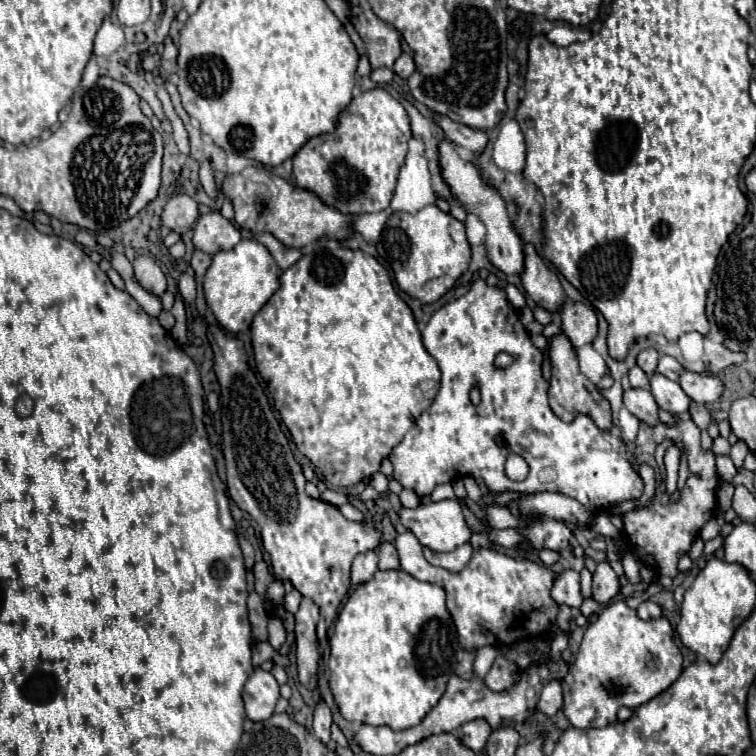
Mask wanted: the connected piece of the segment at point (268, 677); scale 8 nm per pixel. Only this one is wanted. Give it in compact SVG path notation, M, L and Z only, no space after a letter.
M255 669L243 689L245 713L251 721L265 721L273 715L275 703L279 699L279 685L269 671Z

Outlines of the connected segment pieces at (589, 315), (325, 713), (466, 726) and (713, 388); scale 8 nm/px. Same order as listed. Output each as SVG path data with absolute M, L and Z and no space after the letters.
M565 303L561 309L563 333L569 337L571 345L583 347L595 341L597 337L597 315L591 307L583 303Z
M319 703L315 707L313 731L331 731L331 711L329 711L329 707L325 703Z
M475 719L475 721L463 723L457 729L457 737L461 739L461 743L465 747L469 747L471 751L475 751L475 753L485 749L489 735L491 735L491 727L489 727L489 723L485 719Z
M687 369L681 371L679 385L697 403L713 403L713 401L719 399L719 395L723 391L723 385L717 377L693 373L693 371L687 371Z

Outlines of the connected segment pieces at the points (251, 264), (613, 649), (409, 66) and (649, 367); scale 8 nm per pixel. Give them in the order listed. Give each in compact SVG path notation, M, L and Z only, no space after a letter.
M241 241L229 251L219 251L213 255L213 263L205 273L205 299L217 321L229 333L241 333L251 327L255 313L269 301L277 291L279 269L271 253L259 241Z
M623 599L611 601L597 617L597 621L591 623L589 629L585 631L575 663L569 667L569 673L565 675L565 679L561 679L563 713L573 727L579 727L579 729L605 727L617 719L619 707L637 709L639 705L651 701L655 695L663 693L673 681L677 681L681 671L683 671L683 657L679 647L673 641L673 631L669 621L665 617L643 621L637 617L635 609L625 605Z
M401 53L401 57L395 61L395 65L393 65L393 71L401 77L401 79L407 79L413 71L415 71L415 61L413 61L413 57L411 55L407 55L407 53Z
M643 349L643 351L637 355L637 365L647 373L647 377L651 377L651 375L655 373L657 359L659 359L659 353L657 353L655 349Z

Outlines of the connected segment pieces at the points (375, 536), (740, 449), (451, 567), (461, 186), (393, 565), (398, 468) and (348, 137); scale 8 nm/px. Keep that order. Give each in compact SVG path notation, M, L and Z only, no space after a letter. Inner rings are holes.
M207 325L207 335L215 353L213 371L221 385L221 421L223 421L223 453L227 463L227 491L231 499L247 511L261 529L261 541L269 553L273 575L279 581L289 580L293 587L304 597L315 601L320 610L320 620L316 633L319 640L326 638L327 631L334 618L341 599L349 589L349 567L355 555L375 549L381 543L381 533L367 523L347 521L339 509L321 499L313 499L305 493L305 475L301 465L295 461L293 451L287 443L285 433L281 431L279 421L275 419L269 399L261 389L255 373L249 367L247 351L241 339L227 335L219 325Z
M737 441L733 447L731 447L731 453L729 453L729 457L733 459L733 463L735 463L735 467L737 469L741 469L743 467L743 459L745 459L745 455L749 453L749 447L745 445L745 441Z
M465 543L465 545L457 547L457 549L451 551L451 553L435 553L435 551L427 549L427 547L423 549L423 553L425 553L425 559L427 559L431 565L443 567L443 569L447 569L447 571L451 571L451 573L459 573L459 571L469 563L469 559L471 559L471 555L473 555L473 549L471 549L469 543Z
M443 141L439 145L439 153L441 153L441 171L443 171L443 179L449 183L453 195L459 199L459 203L463 203L465 207L469 207L487 227L487 239L485 239L485 245L487 245L487 255L489 255L489 261L501 269L503 273L507 275L521 275L525 271L525 249L523 249L523 239L519 237L519 233L513 229L511 225L511 217L507 213L507 207L505 207L505 201L499 197L499 193L481 181L481 175L477 171L477 167L461 157L455 149L455 145L451 141Z
M383 541L377 547L377 555L379 555L379 569L399 569L399 557L393 543Z
M477 279L463 297L443 305L433 313L423 331L423 345L439 365L441 387L433 405L417 417L411 431L407 431L403 441L389 455L389 461L395 469L393 477L403 487L409 487L417 491L419 497L423 497L429 495L439 483L449 483L455 477L471 475L475 479L483 479L491 491L511 489L523 493L563 493L571 499L577 499L595 513L605 511L611 503L635 499L641 495L643 481L639 473L631 467L629 461L623 461L617 455L621 445L619 437L609 431L601 431L587 415L577 415L575 421L565 423L553 413L547 397L549 383L541 377L543 353L531 343L531 337L519 319L519 311L509 303L503 289L491 287L483 279ZM499 351L515 355L517 361L505 369L495 367L493 361ZM473 387L477 387L481 393L481 403L477 407L469 401L469 391ZM509 453L517 453L529 463L529 475L523 481L511 481L505 475L505 461Z
M381 87L363 91L339 113L331 133L309 139L293 155L295 183L345 215L383 211L389 207L397 173L405 163L409 137L411 127L403 105Z

